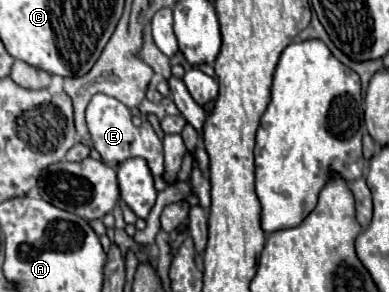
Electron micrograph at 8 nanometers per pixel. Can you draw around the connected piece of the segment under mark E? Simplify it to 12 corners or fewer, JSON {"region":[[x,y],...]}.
{"region":[[108,95],[86,107],[92,147],[104,163],[142,157],[164,175],[160,137]]}

